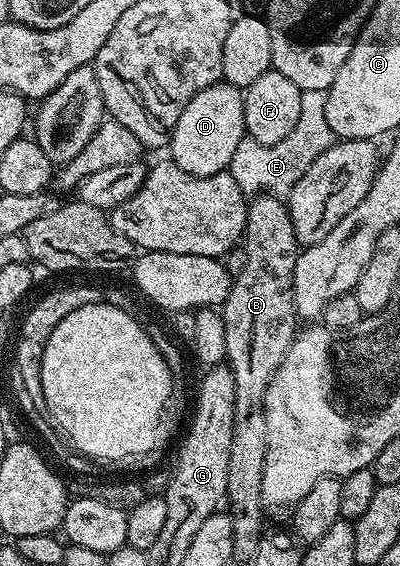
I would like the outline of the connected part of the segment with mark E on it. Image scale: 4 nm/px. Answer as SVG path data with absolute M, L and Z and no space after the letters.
M301 91L301 114L297 117L297 125L287 134L282 141L273 145L261 145L246 138L242 139L233 153L230 173L233 181L241 185L244 195L290 195L293 185L301 181L305 169L325 153L337 141L333 129L325 121L326 94L322 91Z

